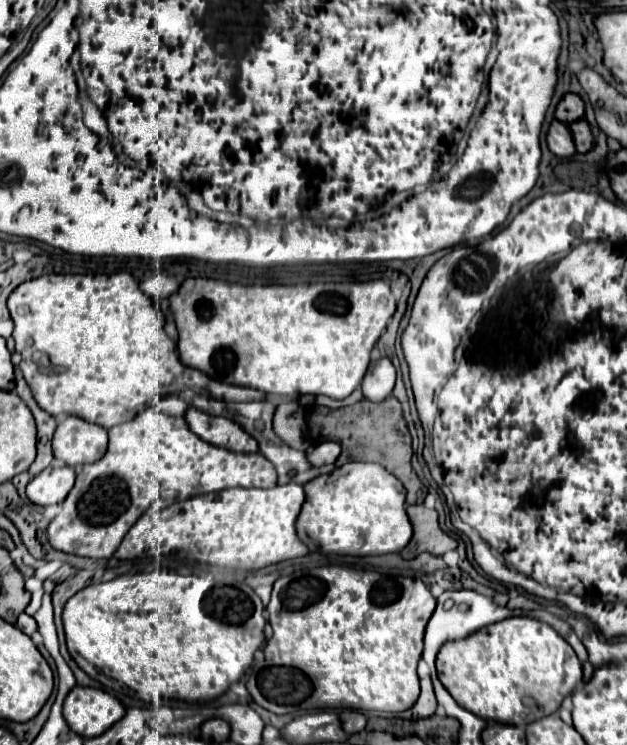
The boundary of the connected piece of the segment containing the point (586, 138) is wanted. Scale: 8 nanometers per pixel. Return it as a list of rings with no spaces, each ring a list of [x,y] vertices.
[[[585,119],[571,123],[569,129],[571,129],[571,135],[575,139],[575,147],[579,153],[589,153],[595,147],[595,135],[591,131],[591,125]]]

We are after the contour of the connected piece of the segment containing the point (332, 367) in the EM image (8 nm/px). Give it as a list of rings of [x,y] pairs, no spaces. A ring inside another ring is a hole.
[[[185,279],[183,285],[179,287],[177,293],[171,295],[171,311],[175,313],[175,323],[179,331],[179,359],[183,365],[199,369],[207,373],[211,379],[231,383],[231,385],[241,385],[241,387],[253,387],[263,393],[277,393],[277,395],[289,395],[297,397],[297,391],[301,395],[311,393],[311,395],[327,395],[331,399],[345,399],[349,397],[357,385],[361,385],[363,375],[369,367],[371,359],[371,349],[375,341],[381,337],[387,321],[395,313],[395,297],[391,293],[391,287],[381,281],[365,281],[365,283],[313,283],[313,285],[239,285],[239,283],[227,283],[227,281],[217,281],[217,279]]]

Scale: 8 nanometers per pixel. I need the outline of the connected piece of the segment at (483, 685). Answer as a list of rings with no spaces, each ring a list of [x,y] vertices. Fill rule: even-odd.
[[[509,617],[495,625],[487,625],[465,639],[447,641],[437,655],[437,673],[439,681],[451,691],[453,699],[467,711],[493,719],[499,723],[527,725],[539,717],[555,713],[565,695],[573,691],[577,681],[581,681],[581,661],[569,643],[547,623],[541,623],[531,617]]]

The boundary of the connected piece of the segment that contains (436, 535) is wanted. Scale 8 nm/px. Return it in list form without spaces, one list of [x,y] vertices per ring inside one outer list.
[[[413,505],[407,507],[407,515],[413,525],[413,539],[405,547],[407,557],[417,557],[421,551],[431,555],[443,555],[451,549],[457,549],[457,541],[441,531],[439,515],[435,509]]]

